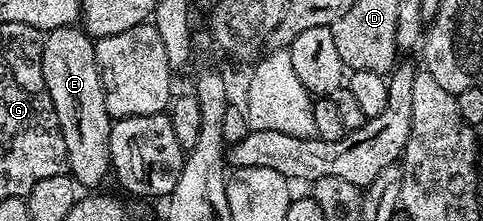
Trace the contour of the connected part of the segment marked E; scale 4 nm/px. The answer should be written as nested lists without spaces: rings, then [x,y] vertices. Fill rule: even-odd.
[[[76,24],[49,30],[44,38],[42,68],[48,95],[58,112],[60,131],[66,140],[68,170],[81,187],[96,186],[110,174],[110,132],[114,121],[106,108],[96,43]]]

